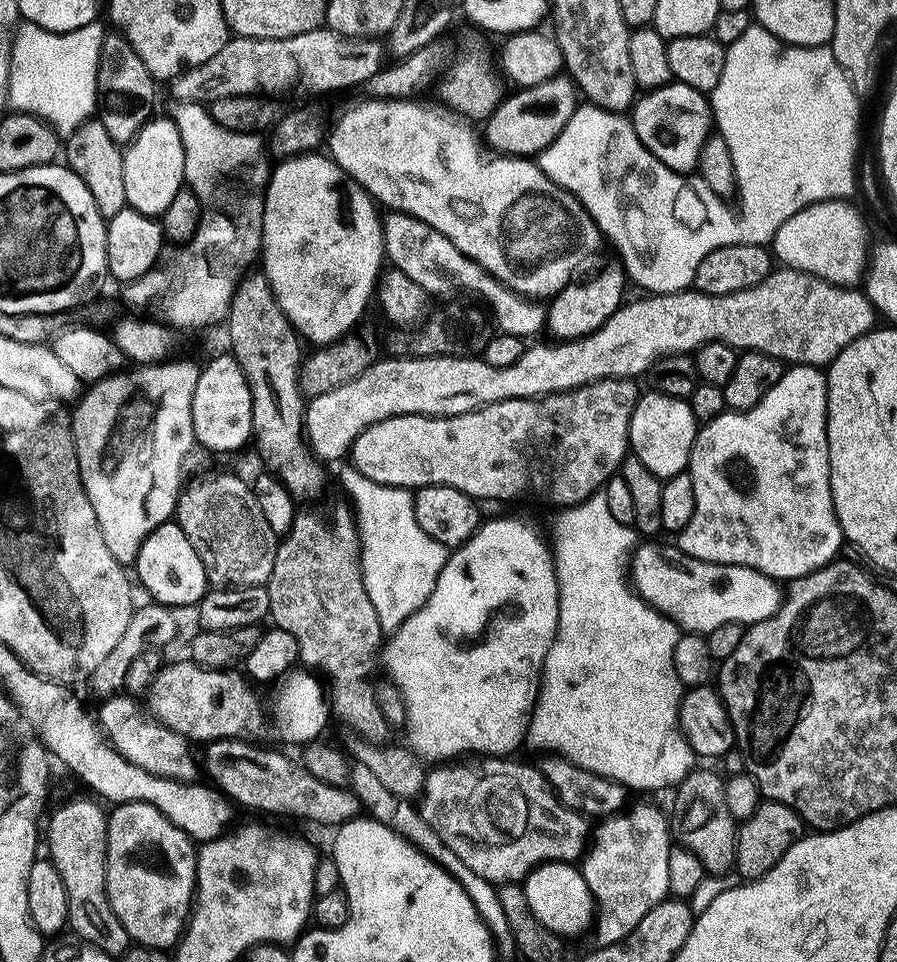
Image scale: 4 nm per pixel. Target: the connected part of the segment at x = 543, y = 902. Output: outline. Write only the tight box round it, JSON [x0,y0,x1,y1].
[522,864,596,936]

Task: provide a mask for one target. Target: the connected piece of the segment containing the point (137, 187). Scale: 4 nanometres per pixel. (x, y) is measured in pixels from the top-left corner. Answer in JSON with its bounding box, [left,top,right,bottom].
[124,118,186,218]

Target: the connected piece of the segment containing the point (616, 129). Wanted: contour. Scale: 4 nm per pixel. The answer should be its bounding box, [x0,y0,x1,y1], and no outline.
[538,106,707,296]

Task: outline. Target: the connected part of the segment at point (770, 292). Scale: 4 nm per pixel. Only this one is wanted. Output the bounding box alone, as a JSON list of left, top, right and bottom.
[692,267,878,364]

